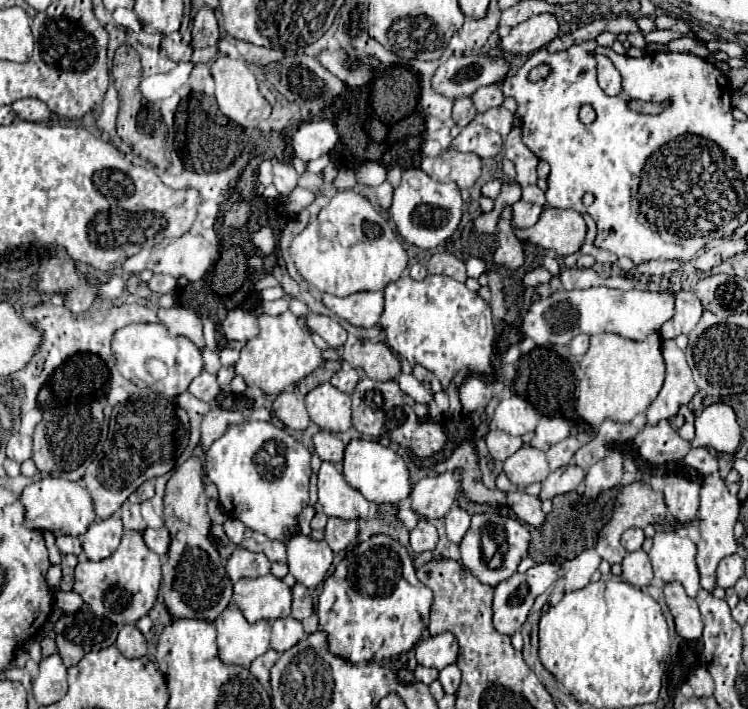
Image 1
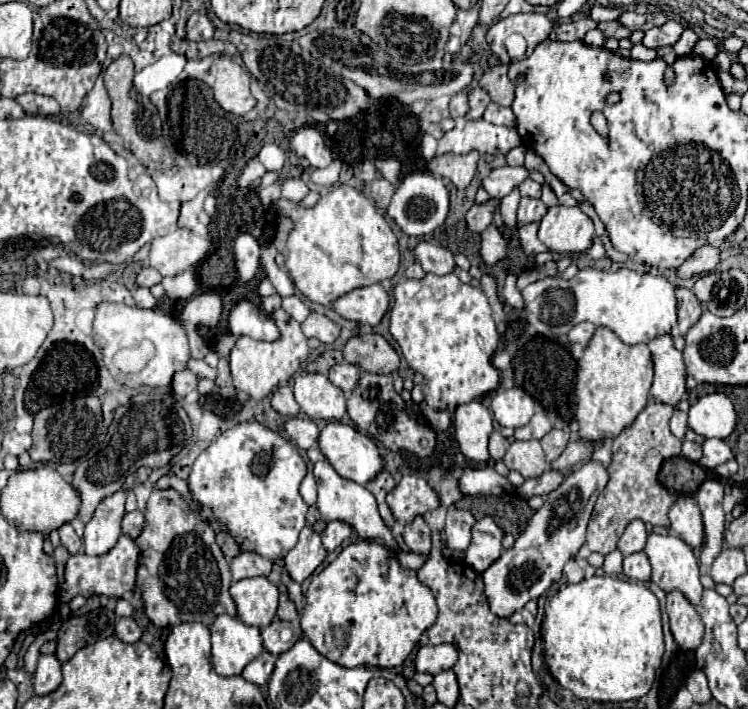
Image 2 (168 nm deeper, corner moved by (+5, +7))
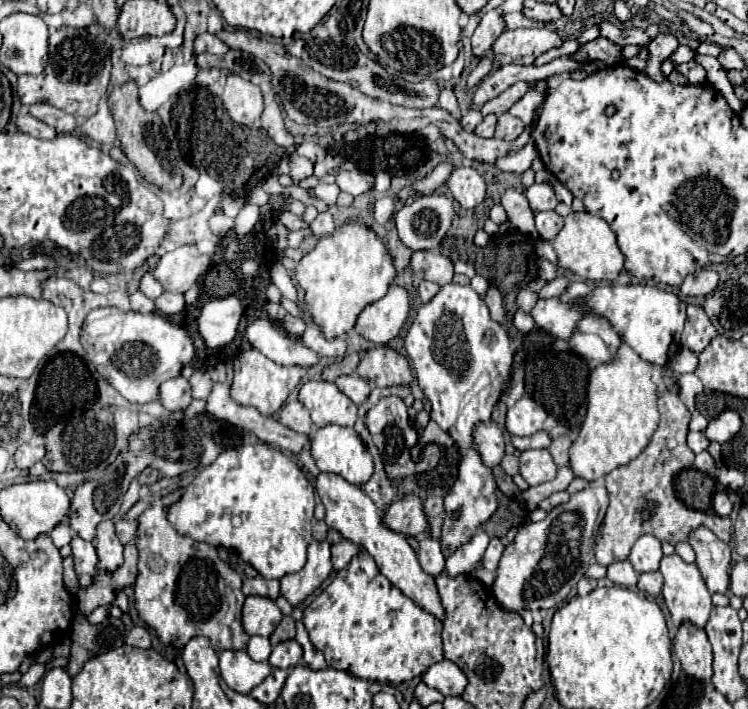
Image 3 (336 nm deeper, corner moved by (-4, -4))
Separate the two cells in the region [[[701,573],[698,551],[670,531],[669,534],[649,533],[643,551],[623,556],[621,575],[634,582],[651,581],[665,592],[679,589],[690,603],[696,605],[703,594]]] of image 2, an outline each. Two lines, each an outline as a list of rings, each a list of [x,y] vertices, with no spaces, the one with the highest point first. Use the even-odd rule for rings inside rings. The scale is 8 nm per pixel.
[[[670,531],[669,534],[649,533],[643,552],[646,552],[650,561],[651,582],[665,592],[679,589],[694,605],[700,602],[703,586],[700,582],[702,571],[699,566],[698,551]]]
[[[646,552],[623,556],[622,577],[634,582],[646,582],[651,580],[651,566]]]

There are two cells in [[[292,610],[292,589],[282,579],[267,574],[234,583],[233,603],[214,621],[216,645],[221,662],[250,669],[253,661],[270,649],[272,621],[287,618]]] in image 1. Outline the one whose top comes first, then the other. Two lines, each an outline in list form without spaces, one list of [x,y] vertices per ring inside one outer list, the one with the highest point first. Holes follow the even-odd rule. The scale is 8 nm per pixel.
[[[267,574],[234,583],[233,603],[251,624],[287,618],[292,610],[292,589],[282,579]]]
[[[231,603],[214,621],[221,662],[250,669],[253,661],[270,649],[272,621],[251,624],[237,604]]]

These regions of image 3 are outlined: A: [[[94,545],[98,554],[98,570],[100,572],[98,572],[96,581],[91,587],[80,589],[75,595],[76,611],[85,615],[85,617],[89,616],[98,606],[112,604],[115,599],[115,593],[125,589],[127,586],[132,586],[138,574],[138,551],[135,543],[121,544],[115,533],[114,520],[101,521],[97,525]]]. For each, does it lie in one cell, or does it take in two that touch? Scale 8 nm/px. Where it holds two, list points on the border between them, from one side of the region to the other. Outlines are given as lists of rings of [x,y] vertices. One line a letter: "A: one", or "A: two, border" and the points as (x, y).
A: two, border (124, 545), (123, 563), (113, 571), (100, 572)

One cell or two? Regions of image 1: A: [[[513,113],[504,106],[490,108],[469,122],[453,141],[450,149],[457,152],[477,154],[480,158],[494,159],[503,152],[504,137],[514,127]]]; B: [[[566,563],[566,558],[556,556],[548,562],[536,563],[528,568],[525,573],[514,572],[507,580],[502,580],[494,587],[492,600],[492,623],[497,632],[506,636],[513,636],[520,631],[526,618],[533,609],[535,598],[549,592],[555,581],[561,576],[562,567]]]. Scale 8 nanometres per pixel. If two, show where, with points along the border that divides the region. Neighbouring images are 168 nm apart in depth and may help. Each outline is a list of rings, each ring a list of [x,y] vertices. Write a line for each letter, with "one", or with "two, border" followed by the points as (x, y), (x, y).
A: two, border (479, 118), (487, 127), (503, 137)
B: one

